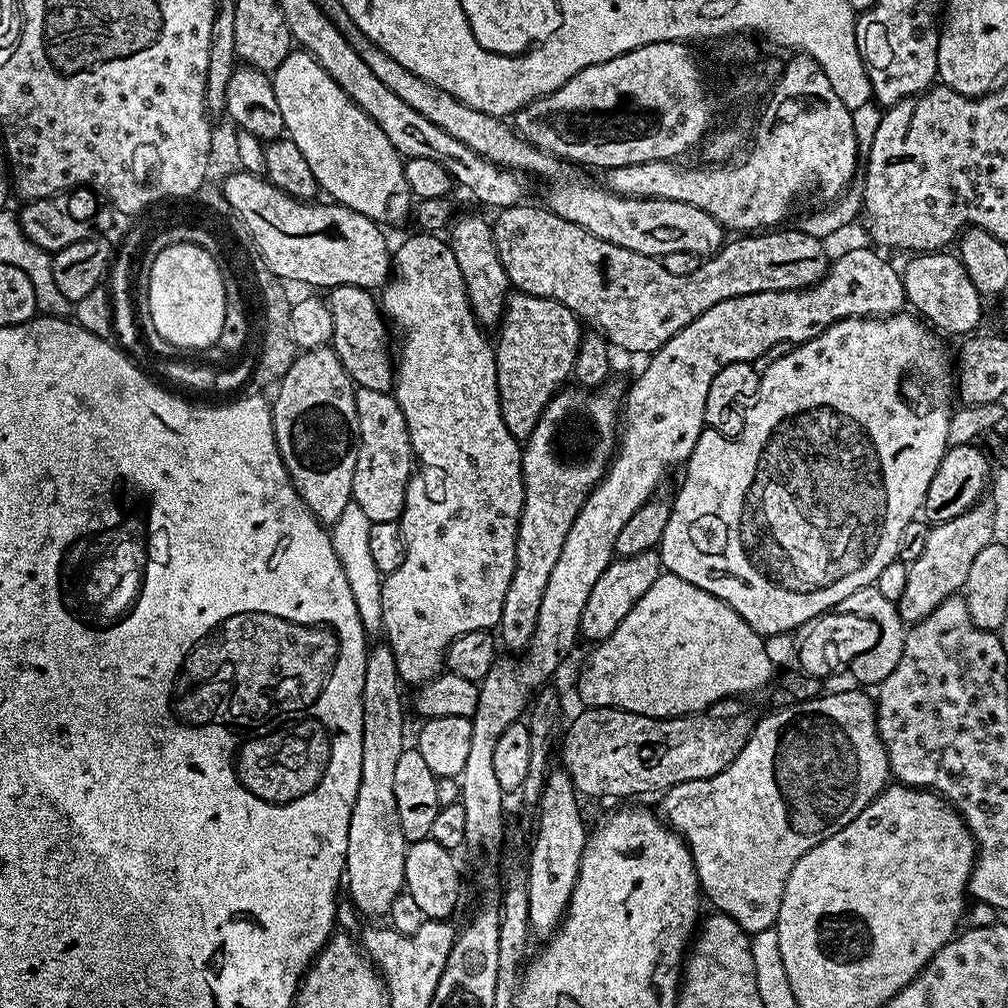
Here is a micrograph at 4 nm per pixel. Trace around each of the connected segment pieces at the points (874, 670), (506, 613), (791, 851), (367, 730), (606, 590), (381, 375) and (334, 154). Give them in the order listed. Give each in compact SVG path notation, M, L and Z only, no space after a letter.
M877 585L866 587L861 594L855 591L841 602L835 604L833 612L836 614L856 614L856 620L864 624L864 644L860 644L860 654L852 658L848 665L848 671L860 686L872 684L878 686L898 664L902 658L902 650L905 649L907 627L902 620L897 603L888 600L880 593Z
M568 386L555 393L542 418L538 420L538 426L523 445L520 461L524 475L524 508L520 511L520 525L516 535L516 569L514 578L510 578L510 590L506 590L506 598L502 602L498 625L499 643L503 647L505 644L512 651L509 653L523 653L532 641L538 626L542 594L546 594L546 582L550 582L550 573L558 563L558 554L562 554L566 534L570 534L570 526L574 526L574 518L578 518L586 498L608 471L608 465L618 447L618 400L604 391Z
M856 691L860 692L836 692L833 696L821 694L810 700L792 702L789 703L789 708L780 708L777 712L762 717L761 720L757 719L746 746L742 746L738 758L734 758L734 762L730 762L730 766L725 772L711 776L708 780L682 782L663 793L664 801L661 802L659 811L668 827L674 832L679 832L684 843L688 845L707 903L709 900L716 907L713 909L717 913L734 918L734 922L738 922L738 926L742 926L742 930L746 933L753 934L775 929L778 910L782 906L782 894L786 890L786 878L790 878L790 870L794 870L798 858L802 858L802 854L814 850L814 846L821 844L828 836L838 834L838 830L842 830L850 821L858 818L860 811L879 792L883 792L889 783L888 755L876 725L876 705L873 697L864 693L867 691Z
M380 640L369 649L366 662L362 694L362 775L347 835L344 875L346 892L348 888L353 906L364 916L387 917L391 904L405 889L408 841L402 834L394 793L395 767L406 747L401 689L402 681L397 674L397 660L392 647L386 640Z
M659 551L643 552L637 556L626 556L613 559L612 563L600 577L594 582L594 590L590 590L590 598L586 598L586 610L582 610L582 622L580 623L580 635L586 641L599 642L608 640L614 630L630 614L630 610L654 586L656 579L662 575L662 565Z
M338 286L327 293L328 309L332 314L334 330L332 331L331 348L338 354L342 366L348 371L352 383L370 390L392 392L394 388L394 356L388 353L388 332L384 329L385 317L381 305L371 291L358 286Z
M291 51L286 60L271 73L271 78L274 98L278 98L278 107L282 109L286 136L298 146L298 150L306 158L319 187L324 192L328 191L333 201L375 220L381 226L402 223L407 218L408 211L411 208L413 211L414 197L406 182L405 161L390 142L390 138L382 134L378 122L374 122L370 114L366 114L349 98L346 90L342 90L342 86L338 86L338 82L334 82L334 78L326 74L326 70L322 70L322 66L309 52Z

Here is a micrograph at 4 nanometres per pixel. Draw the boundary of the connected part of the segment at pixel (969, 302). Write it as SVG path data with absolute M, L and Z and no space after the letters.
M937 250L913 255L912 261L902 268L904 299L917 308L915 311L933 329L945 328L948 332L972 334L979 329L976 327L980 324L982 297L978 294L974 282L970 282L970 274L966 274L959 255L952 253L951 256L950 253L948 250Z

